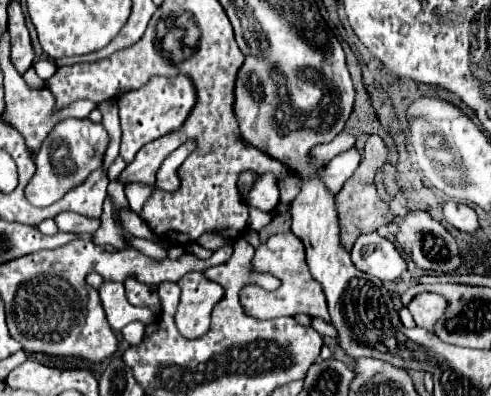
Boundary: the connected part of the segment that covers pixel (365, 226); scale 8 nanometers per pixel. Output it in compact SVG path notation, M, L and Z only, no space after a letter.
M369 135L365 141L365 159L363 163L357 167L357 171L353 173L353 177L345 183L345 189L341 189L337 193L337 209L339 209L339 227L341 227L341 245L345 251L349 251L353 247L353 241L359 233L371 233L375 231L379 225L391 223L395 219L395 213L389 211L389 207L377 197L375 193L375 171L385 163L387 159L387 145L381 141L381 137L377 135Z

